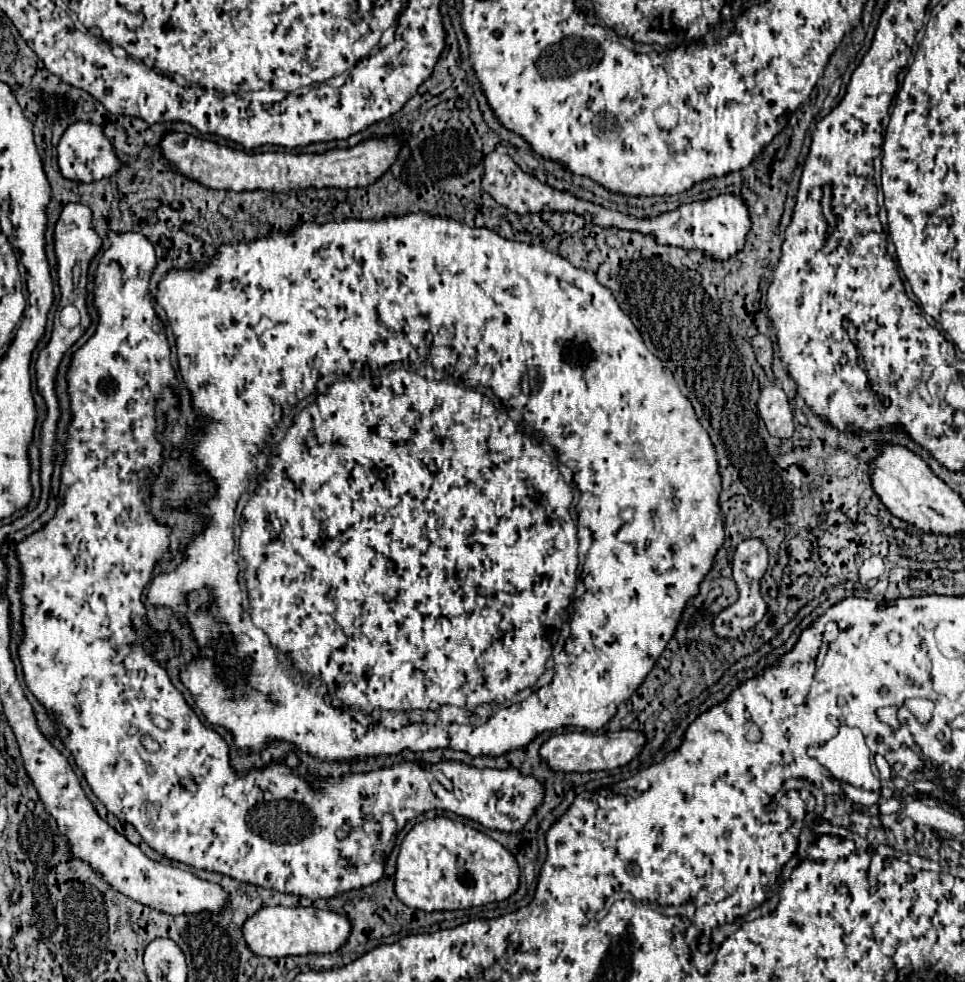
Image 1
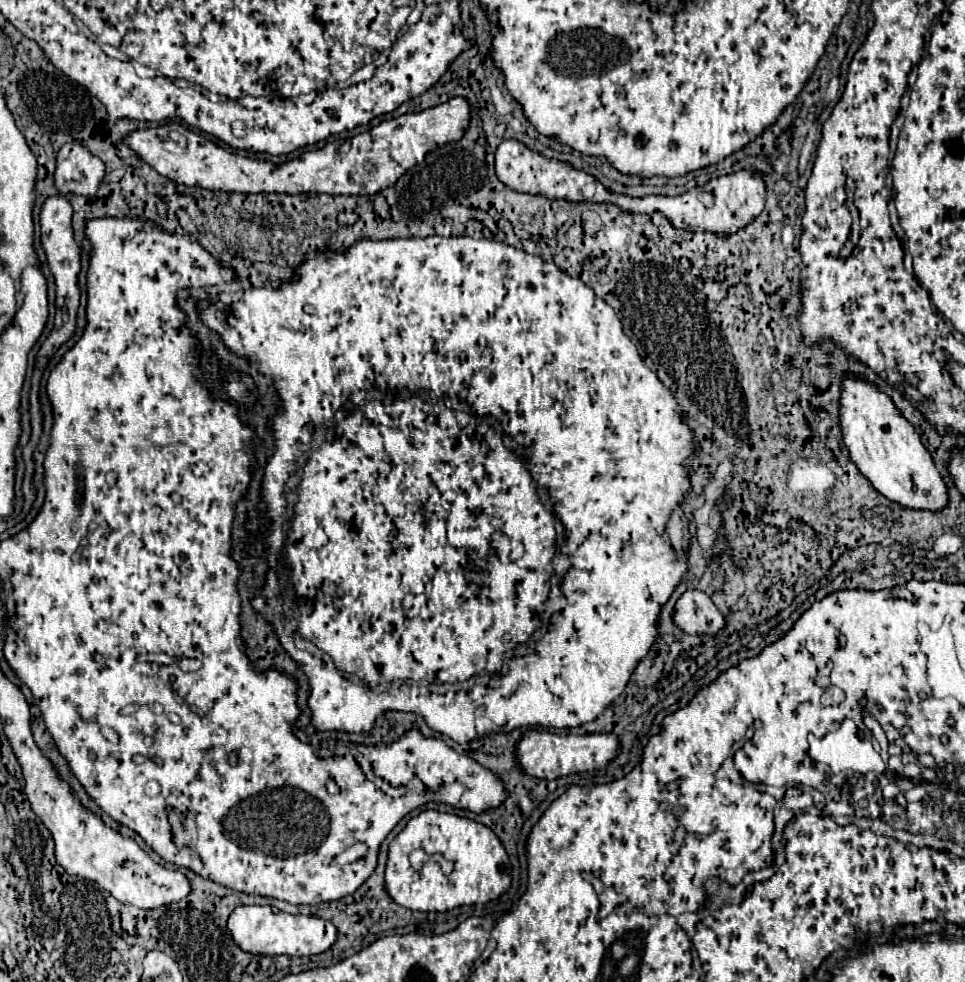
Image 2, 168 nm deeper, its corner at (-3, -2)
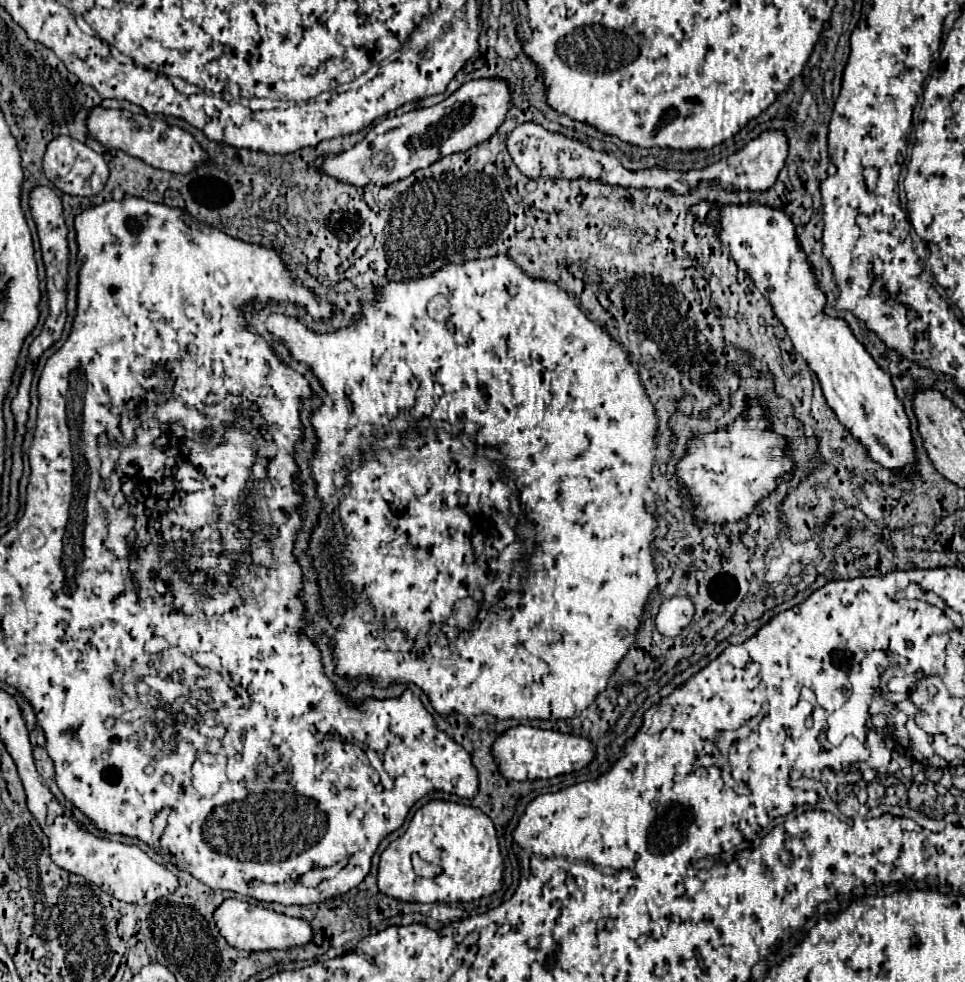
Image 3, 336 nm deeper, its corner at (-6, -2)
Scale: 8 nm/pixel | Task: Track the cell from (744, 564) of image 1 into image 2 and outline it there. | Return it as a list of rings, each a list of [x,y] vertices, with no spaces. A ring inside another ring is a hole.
[[[689,589],[681,595],[675,605],[673,621],[687,635],[717,635],[727,625],[721,611],[709,603],[707,595],[699,589]]]

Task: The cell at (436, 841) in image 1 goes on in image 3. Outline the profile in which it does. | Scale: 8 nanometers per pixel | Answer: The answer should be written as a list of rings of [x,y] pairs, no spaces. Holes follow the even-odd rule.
[[[434,799],[422,805],[402,837],[394,839],[380,855],[378,889],[380,893],[418,903],[454,903],[472,901],[492,895],[502,887],[504,861],[498,847],[496,829],[486,813],[470,805],[458,805],[444,799]],[[412,853],[418,853],[426,863],[438,865],[440,873],[434,879],[420,877],[412,869]]]

